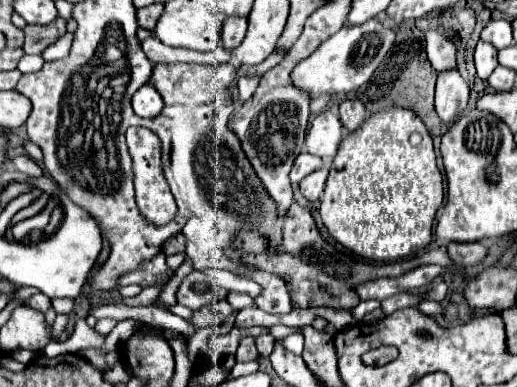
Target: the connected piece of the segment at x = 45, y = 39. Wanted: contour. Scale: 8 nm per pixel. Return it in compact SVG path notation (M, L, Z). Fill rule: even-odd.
M56 18L46 26L32 26L24 28L24 52L26 54L42 54L50 44L54 44L62 34L66 34L66 20Z

